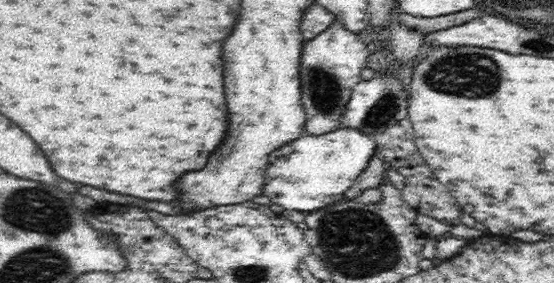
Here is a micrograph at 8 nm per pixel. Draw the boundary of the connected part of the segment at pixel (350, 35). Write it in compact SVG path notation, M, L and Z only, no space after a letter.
M333 21L317 37L303 41L299 80L308 135L325 135L339 128L341 115L352 96L353 86L362 80L361 71L366 67L370 53L371 47L361 40L359 34L340 21Z

